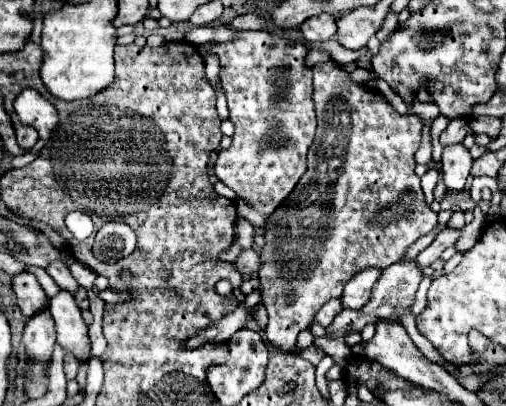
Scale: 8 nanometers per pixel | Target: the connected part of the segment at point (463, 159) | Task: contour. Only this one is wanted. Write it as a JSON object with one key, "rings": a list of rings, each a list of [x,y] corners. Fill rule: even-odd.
{"rings":[[[463,144],[457,146],[447,146],[443,150],[443,180],[445,180],[445,188],[447,192],[461,192],[465,186],[465,180],[469,176],[473,158],[469,154],[469,150]]]}

